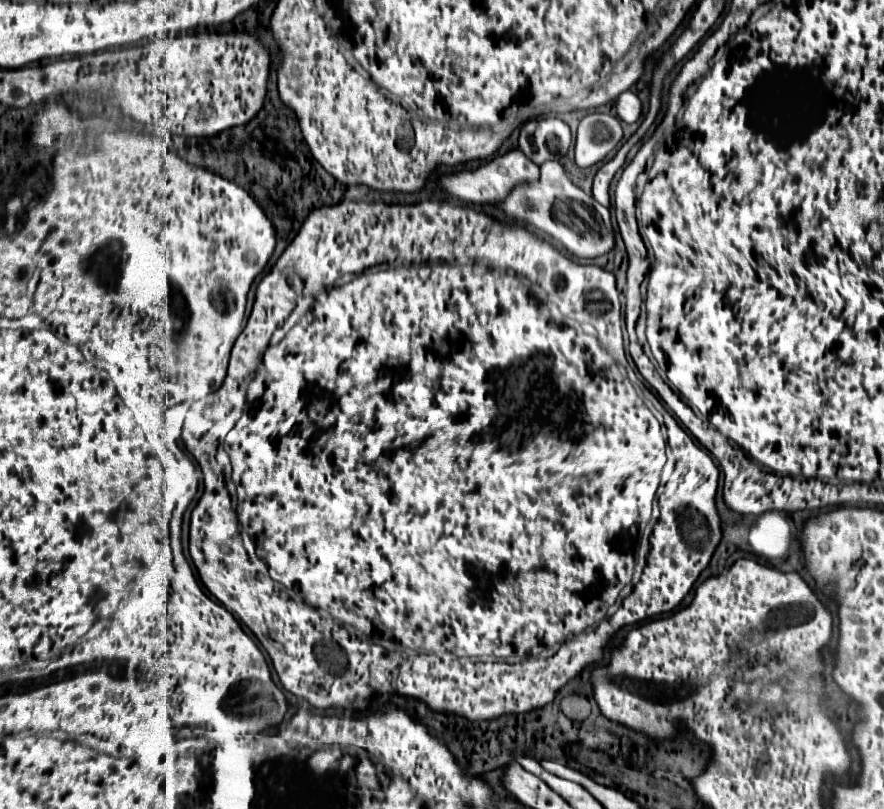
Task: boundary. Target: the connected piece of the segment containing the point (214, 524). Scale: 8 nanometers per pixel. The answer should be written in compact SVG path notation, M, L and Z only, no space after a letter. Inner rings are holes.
M429 199L429 200L424 200L424 202L418 202L418 204L410 204L410 206L408 206L408 204L406 204L406 206L388 206L388 204L382 204L382 202L374 202L374 204L366 204L366 202L340 202L340 204L334 204L334 206L322 206L322 208L316 208L316 210L312 210L312 212L310 212L310 214L308 214L308 216L306 216L306 220L304 220L304 224L302 224L302 228L300 228L300 230L298 230L298 234L296 234L296 238L294 238L294 240L292 240L292 242L290 242L290 244L288 244L288 248L286 248L286 250L284 250L284 254L282 254L282 256L280 256L280 258L278 258L278 260L277 260L277 262L276 262L276 266L273 266L273 267L272 267L272 270L270 270L270 272L268 272L268 274L266 274L266 276L264 276L264 278L262 278L262 280L260 280L260 284L258 284L258 288L256 288L256 296L255 296L255 300L254 300L254 305L253 305L253 308L252 308L252 314L250 314L250 318L248 318L248 322L246 322L246 328L244 328L244 330L242 330L242 334L240 334L240 336L238 336L238 338L236 338L236 342L234 342L234 345L233 345L233 347L232 347L232 350L231 350L231 354L230 354L230 360L229 360L229 365L228 365L228 370L227 370L227 376L226 376L226 378L225 378L225 380L224 380L224 382L223 382L223 384L222 384L222 386L221 386L221 387L220 387L220 389L219 389L219 390L217 390L217 391L216 391L216 392L213 392L213 393L211 393L211 394L209 394L209 395L208 395L208 396L206 396L206 398L205 398L205 399L204 399L204 400L201 400L201 401L198 401L198 402L196 402L196 403L194 403L194 404L192 404L192 405L191 405L191 407L190 407L190 409L189 409L189 413L188 413L188 414L187 414L187 417L186 417L186 419L185 419L185 421L184 421L184 424L183 424L183 429L182 429L182 434L181 434L181 439L182 439L182 441L183 441L183 443L184 443L184 445L185 445L185 447L186 447L186 449L187 449L187 450L188 450L188 451L189 451L189 452L190 452L190 453L191 453L191 454L194 454L194 457L193 457L193 460L194 460L194 461L195 461L195 463L196 463L196 464L197 464L197 465L198 465L198 466L199 466L199 467L200 467L200 470L201 470L201 471L202 471L202 474L203 474L203 482L204 482L204 494L202 494L202 496L200 496L200 500L198 500L198 504L196 504L196 506L194 506L194 510L192 510L192 516L190 516L190 556L192 556L192 562L194 562L194 566L196 566L196 568L198 568L198 574L200 574L200 580L202 580L202 584L204 584L204 586L206 586L206 588L208 588L208 592L210 592L210 594L212 594L212 596L216 596L216 598L218 598L218 600L220 600L220 604L222 604L222 606L224 606L224 608L226 608L226 610L228 610L228 612L230 612L230 614L234 614L234 616L236 616L236 618L238 618L238 620L242 620L242 622L244 622L244 624L246 624L246 626L248 626L248 628L250 628L250 630L251 630L251 633L252 633L252 634L253 634L253 635L254 635L254 637L255 637L255 639L256 639L256 640L257 640L257 642L258 642L258 643L259 643L259 644L260 644L260 646L261 646L261 647L262 647L262 648L263 648L263 649L264 649L264 650L265 650L265 651L266 651L266 652L267 652L267 654L268 654L268 656L269 656L269 658L270 658L270 659L271 659L271 661L272 661L272 664L273 664L273 666L274 666L274 668L276 668L276 672L278 672L278 678L280 678L280 682L282 682L282 686L284 686L284 688L286 688L286 690L288 690L288 692L292 692L292 694L294 694L294 696L298 696L298 698L304 698L304 700L308 700L308 702L310 702L310 704L312 704L312 706L314 706L314 708L344 708L344 710L364 710L364 708L368 708L368 704L370 704L370 696L372 696L372 694L376 694L376 692L378 692L378 694L382 694L382 692L398 692L398 694L404 694L404 696L412 696L412 698L420 698L420 700L424 700L424 702L426 702L426 704L428 704L428 706L430 706L430 708L432 708L432 710L442 710L442 712L454 712L454 714L460 714L460 716L464 716L464 718L468 718L468 720L490 720L490 718L498 718L498 716L502 716L502 714L520 714L520 712L528 712L528 710L534 710L534 708L542 708L542 706L544 706L544 704L548 704L548 702L552 702L552 700L554 700L554 696L556 696L556 692L558 692L558 690L560 690L560 688L562 688L562 686L564 686L564 684L566 684L566 682L568 682L568 680L570 680L570 678L574 678L574 676L576 676L576 674L578 674L578 672L580 672L580 670L582 670L582 668L584 668L584 666L588 666L588 664L592 664L592 662L600 662L600 660L602 660L602 648L604 648L604 644L606 644L606 642L608 642L608 638L610 638L610 634L614 634L614 632L616 632L616 630L618 630L618 628L620 628L620 626L614 626L614 628L612 628L612 630L608 630L608 628L610 628L610 626L612 626L612 624L610 624L610 622L620 622L620 624L622 624L622 622L624 622L624 620L626 620L626 624L624 624L624 626L628 626L628 624L636 624L636 622L640 622L640 620L644 620L644 618L650 618L650 616L656 616L656 614L662 614L662 612L670 612L670 610L674 610L674 608L676 608L676 606L678 606L678 604L680 604L680 602L682 602L682 598L684 598L684 596L686 596L686 594L688 594L688 592L690 592L690 588L692 588L692 584L694 584L694 582L696 582L696 578L698 578L698 576L700 576L700 572L702 572L702 570L704 570L704 568L706 568L706 566L708 566L708 562L710 562L710 558L712 558L712 554L714 554L714 550L716 550L716 546L718 546L718 544L720 544L720 536L722 536L722 534L720 534L720 518L718 518L718 514L716 514L716 504L714 504L714 496L716 496L716 488L718 488L718 474L720 474L720 472L718 472L718 468L716 468L716 464L714 464L714 460L712 460L712 458L710 458L710 454L708 454L708 452L706 452L706 450L704 450L704 448L700 448L700 446L698 446L698 444L696 444L696 442L694 442L694 440L692 440L692 436L690 436L690 434L688 434L688 432L686 432L686 430L684 430L684 428L680 428L680 424L678 424L678 422L676 422L676 420L674 420L674 418L672 418L672 416L670 416L670 414L668 414L668 411L667 411L667 410L666 410L666 409L665 409L665 407L664 407L664 405L663 405L663 404L662 404L662 403L661 403L661 402L660 402L660 400L659 400L659 399L658 399L658 398L657 398L657 397L656 397L656 395L655 395L655 394L654 394L654 393L652 393L652 392L651 392L651 390L650 390L650 388L648 388L648 387L647 387L647 386L646 386L646 384L645 384L645 383L644 383L644 381L643 381L643 380L642 380L642 378L641 378L641 377L640 377L640 376L639 376L639 375L638 375L638 374L637 374L637 373L635 373L635 371L634 371L634 369L633 369L633 368L632 368L632 367L631 367L631 366L630 366L630 364L629 364L629 363L628 363L628 361L627 361L627 358L626 358L626 355L625 355L625 351L624 351L624 348L622 348L622 322L620 322L620 300L619 300L619 291L618 291L618 290L616 290L616 279L615 279L615 276L614 276L614 274L612 274L612 272L608 272L608 270L604 270L604 268L600 268L600 266L595 266L595 265L593 265L593 264L588 264L588 260L593 260L593 258L578 258L578 256L574 256L574 254L570 254L570 252L568 252L568 250L566 250L566 248L564 248L564 246L562 246L562 245L561 245L561 249L558 249L558 248L555 248L555 249L556 249L556 250L554 250L554 248L552 248L552 246L550 246L550 244L548 244L548 242L544 242L544 240L543 240L543 239L541 239L541 238L539 238L539 237L538 237L538 236L537 236L537 235L535 235L535 234L530 234L530 232L526 232L526 230L524 230L524 228L518 228L518 226L504 226L504 224L500 224L500 222L496 222L496 220L492 220L492 218L488 218L488 216L486 216L486 214L482 214L482 212L476 212L476 210L470 210L470 208L468 208L468 207L463 207L463 206L461 206L461 205L458 205L458 206L456 206L456 205L454 205L454 204L452 204L452 203L450 203L450 202L442 202L442 200L437 200L437 199ZM384 264L386 264L386 266L388 266L388 268L386 268L386 270L378 270L378 272L364 272L364 270L368 270L368 268L374 268L374 266L384 266ZM290 268L292 268L292 270L294 270L294 274L296 274L296 276L298 276L298 278L300 278L300 280L302 280L302 282L306 282L306 284L308 284L308 280L316 280L316 286L314 286L314 288L320 288L320 292L318 292L318 294L316 294L316 302L314 302L314 308L310 308L310 310L308 310L308 312L306 312L306 316L304 316L304 318L302 318L302 320L300 320L300 322L298 322L298 324L296 324L296 326L294 326L294 328L292 328L292 330L290 330L290 332L288 332L288 334L286 334L286 336L284 336L284 340L282 340L282 342L280 342L280 344L276 344L276 346L270 346L270 348L268 348L268 342L270 342L270 338L268 338L268 336L272 336L272 332L274 332L274 330L276 330L276 328L278 328L278 326L282 326L282 324L284 324L284 320L286 320L286 318L288 318L288 316L290 316L290 312L292 312L292 311L293 311L293 310L294 310L294 308L296 308L296 298L282 298L282 290L284 290L284 288L282 288L282 286L284 286L284 284L282 284L282 280L284 280L284 278L286 278L286 284L290 284L290 288L292 288L292 290L294 290L294 284L292 284L292 274L290 274L290 272L292 272L292 270L290 270ZM344 274L360 274L360 276L358 276L358 278L354 278L354 280L350 280L350 282L348 282L348 284L344 284L344 286L334 286L334 282L336 282L336 280L338 280L338 278L340 278L340 276L344 276ZM300 364L306 364L306 370L300 370ZM257 368L258 368L258 372L256 372L256 378L254 378L254 380L252 380L252 382L250 382L250 386L248 386L248 398L246 398L246 410L244 410L244 408L233 408L233 391L235 391L235 390L237 390L237 389L238 389L238 388L239 388L239 387L240 387L240 386L241 386L241 385L242 385L242 384L243 384L243 383L244 383L244 382L245 382L245 379L246 379L246 378L247 378L247 377L248 377L248 375L249 375L249 374L250 374L250 372L251 372L251 370L252 370L252 371L256 371L256 369L257 369ZM232 480L234 480L234 482L236 482L236 494L238 494L238 501L237 501L237 499L232 499L232 498L230 498L230 494L228 494L228 490L227 490L227 483L228 483L228 482L229 482L229 481L232 481ZM237 504L238 504L238 518L240 518L240 522L242 522L242 526L244 526L244 530L246 530L246 532L248 532L248 534L250 534L250 536L252 536L252 540L254 540L254 544L256 544L256 554L258 554L258 556L260 556L260 558L262 558L262 560L264 560L264 562L266 562L266 566L268 566L268 576L270 576L270 580L272 580L272 582L274 582L274 584L264 584L264 588L268 588L268 590L266 590L266 592L264 592L264 588L262 588L262 592L260 592L260 584L262 584L262 582L264 582L264 578L262 578L262 576L260 576L260 574L258 574L258 572L254 572L254 568L252 568L252 562L250 562L250 558L248 558L248 554L246 554L246 550L244 550L244 546L242 546L242 538L240 538L240 530L238 530L238 523L239 523L239 521L238 521L238 518L236 518L236 514L237 514L237 512L236 512L236 508L237 508ZM638 541L649 541L649 545L650 545L650 552L648 552L648 556L646 556L646 566L644 566L644 572L642 572L642 578L640 578L640 582L638 582L638 584L636 584L636 586L634 586L634 590L632 590L632 594L628 594L628 596L626 596L626 598L624 598L624 600L622 600L622 606L620 606L620 608L618 608L618 610L616 610L616 614L612 614L612 616L610 616L610 618L606 618L606 620L604 620L604 622L600 622L600 620L602 620L602 618L604 618L604 616L606 616L606 610L608 610L608 608L610 608L610 606L612 606L612 604L614 604L614 602L616 602L616 598L618 598L618 594L620 594L620 590L622 590L622 586L624 586L624 584L628 584L628 582L630 582L630 578L632 578L632 572L634 572L634 548L636 548L636 542L638 542ZM292 586L298 586L298 588L300 588L300 596L302 596L302 600L294 600L294 598L290 598L290 596L288 596L288 594L286 594L286 590L284 590L284 588L292 588ZM598 622L600 622L600 624L606 624L606 626L608 626L608 628L594 628L594 630L592 630L592 632L586 632L586 628L590 628L590 626L594 626L594 624L598 624ZM344 624L352 624L352 626L356 626L356 628L358 628L358 630L360 630L360 632L364 632L364 634L368 634L368 636L356 636L356 634L350 634L350 632L348 632L348 630L346 630L346 628L344 628ZM378 630L392 630L392 638L394 638L394 640L398 640L398 642L410 642L410 650L418 650L418 652L422 652L422 654L410 654L410 658L398 658L398 654L402 654L402 650L388 650L388 648L384 648L384 646L382 646L382 644L378 644L378 642L374 642L374 640L372 640L372 634L378 634ZM436 652L450 652L450 654L452 654L452 656L456 656L456 658L458 658L458 660L444 660L444 656L446 656L446 654L436 654Z

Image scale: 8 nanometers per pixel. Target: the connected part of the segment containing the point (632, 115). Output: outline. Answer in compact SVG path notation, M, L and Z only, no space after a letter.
M622 92L616 100L616 110L618 110L618 118L632 124L640 118L640 112L642 112L642 102L638 100L636 94L632 92Z

